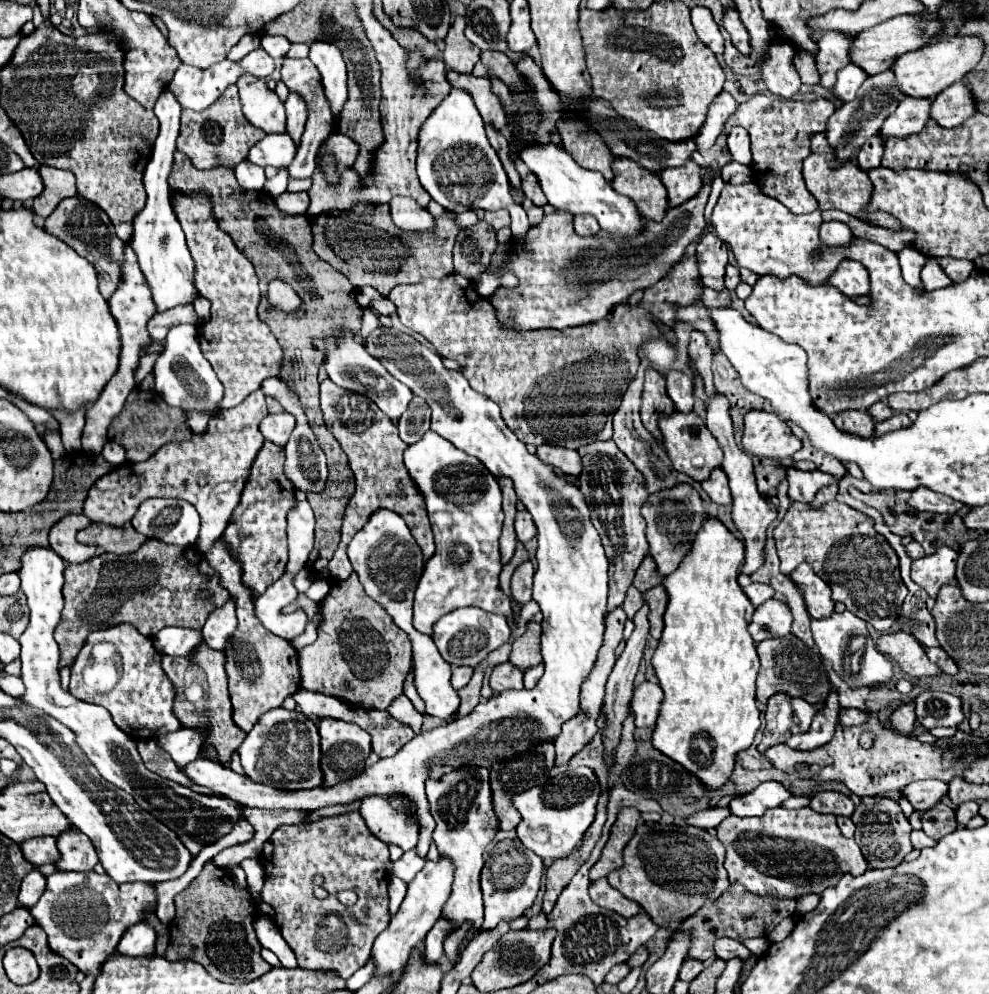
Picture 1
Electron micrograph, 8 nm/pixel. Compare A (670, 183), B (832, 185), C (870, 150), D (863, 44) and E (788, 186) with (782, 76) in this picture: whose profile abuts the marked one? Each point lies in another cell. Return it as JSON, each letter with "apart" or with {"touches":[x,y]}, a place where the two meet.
{"A":"apart","B":"apart","C":"apart","D":"apart","E":{"touches":[782,97]}}

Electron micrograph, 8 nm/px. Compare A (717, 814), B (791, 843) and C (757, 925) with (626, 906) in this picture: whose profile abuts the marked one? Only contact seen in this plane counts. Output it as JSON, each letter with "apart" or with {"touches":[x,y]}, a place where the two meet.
{"A":{"touches":[696,826]},"B":{"touches":[724,858]},"C":{"touches":[704,904]}}

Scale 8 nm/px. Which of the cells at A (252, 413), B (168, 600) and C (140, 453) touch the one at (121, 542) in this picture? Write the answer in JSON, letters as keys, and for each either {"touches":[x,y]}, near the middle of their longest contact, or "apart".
{"A":{"touches":[110,524]},"B":{"touches":[128,552]},"C":"apart"}

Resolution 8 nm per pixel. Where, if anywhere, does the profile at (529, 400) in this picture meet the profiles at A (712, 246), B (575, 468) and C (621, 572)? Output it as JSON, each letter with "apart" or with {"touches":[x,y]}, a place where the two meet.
{"A":{"touches":[698,266]},"B":{"touches":[558,445]},"C":{"touches":[593,441]}}

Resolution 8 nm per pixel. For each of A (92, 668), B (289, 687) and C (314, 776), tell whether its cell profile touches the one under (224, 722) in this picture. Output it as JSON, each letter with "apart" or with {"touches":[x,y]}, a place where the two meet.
{"A":{"touches":[173,691]},"B":{"touches":[229,695]},"C":{"touches":[241,743]}}

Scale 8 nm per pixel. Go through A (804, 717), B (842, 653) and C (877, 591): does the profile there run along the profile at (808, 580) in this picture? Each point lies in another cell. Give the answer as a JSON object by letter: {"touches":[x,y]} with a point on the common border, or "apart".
{"A":"apart","B":{"touches":[824,616]},"C":{"touches":[816,575]}}

